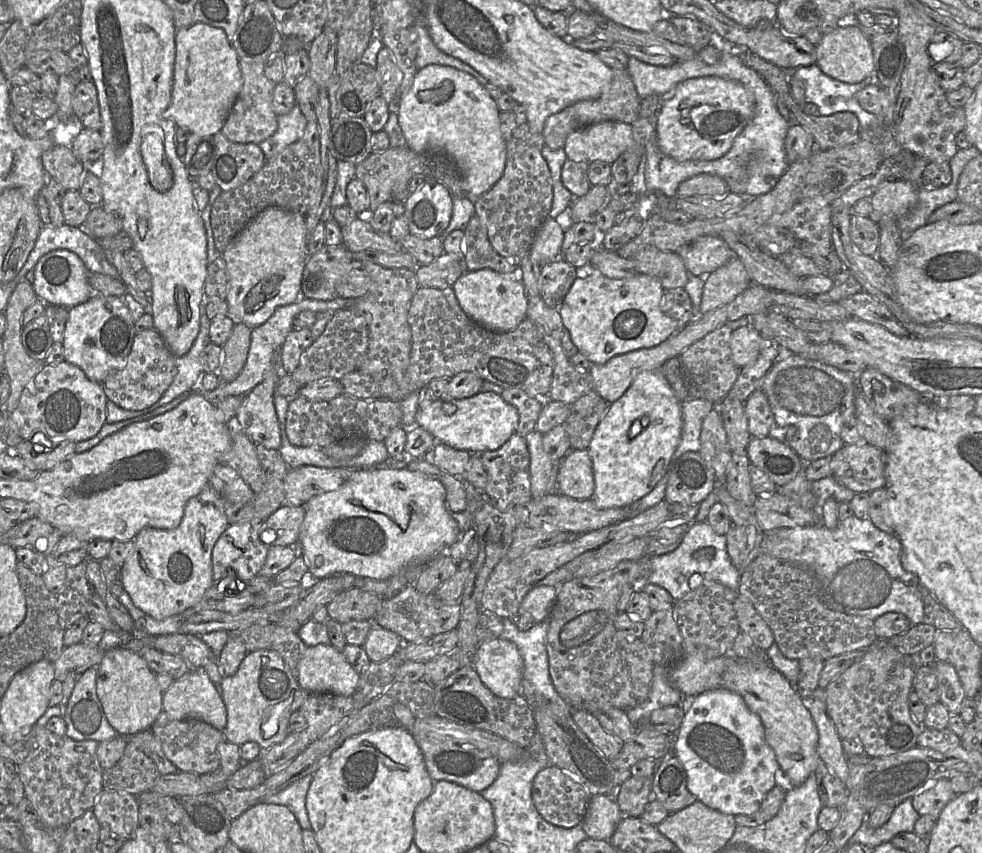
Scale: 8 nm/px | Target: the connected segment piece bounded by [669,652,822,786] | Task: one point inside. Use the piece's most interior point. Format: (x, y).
(789, 729)

